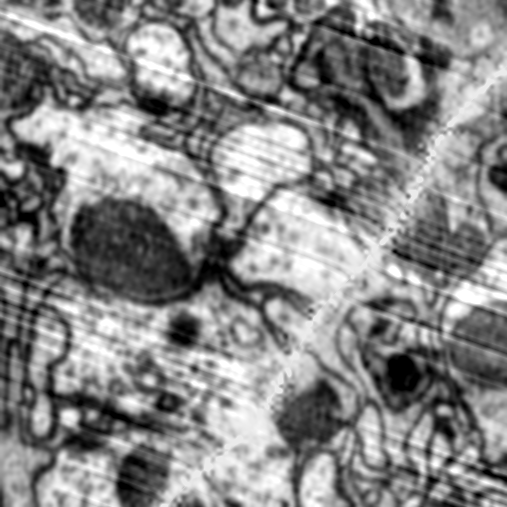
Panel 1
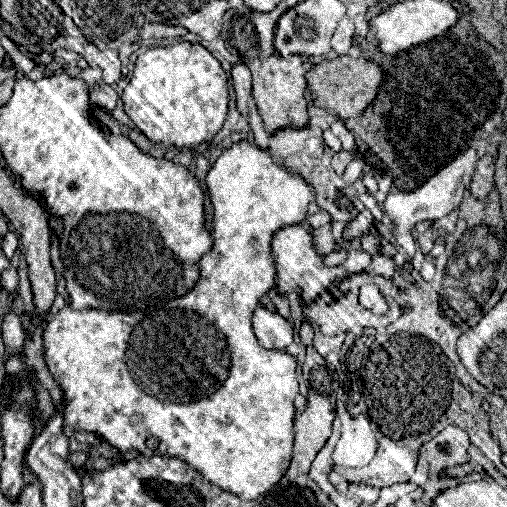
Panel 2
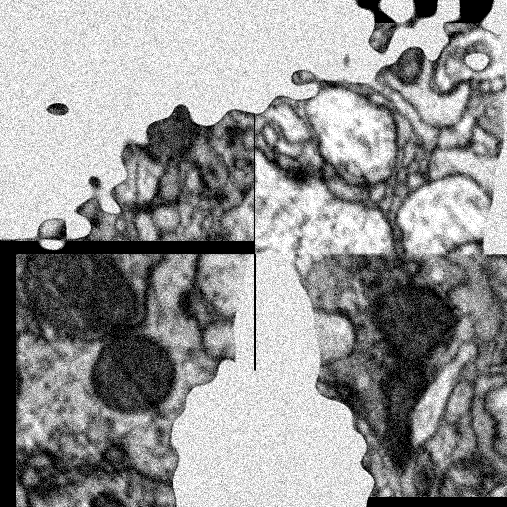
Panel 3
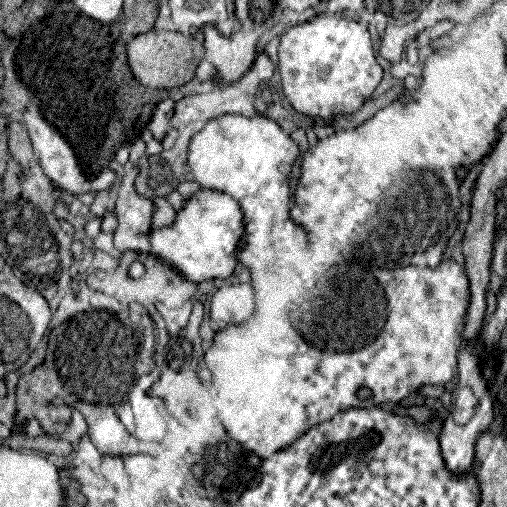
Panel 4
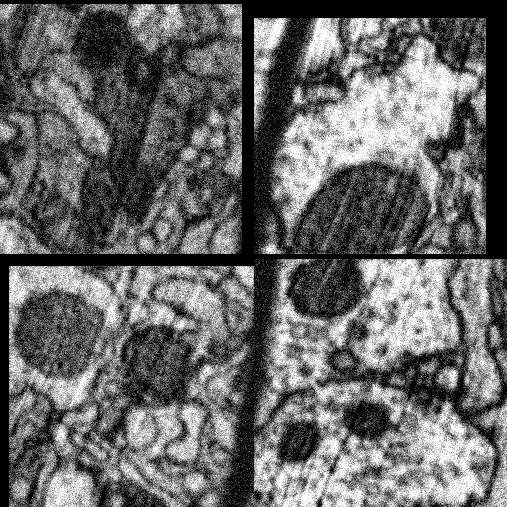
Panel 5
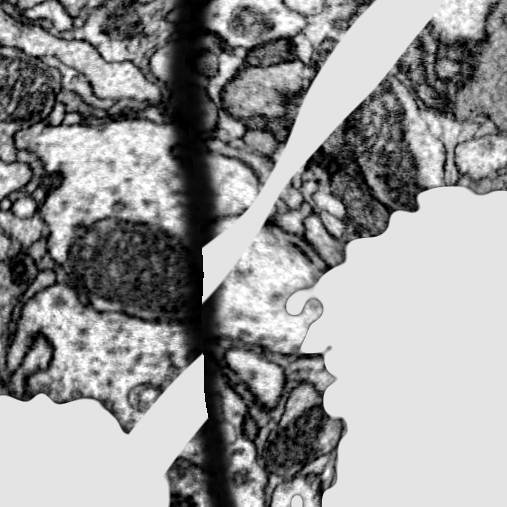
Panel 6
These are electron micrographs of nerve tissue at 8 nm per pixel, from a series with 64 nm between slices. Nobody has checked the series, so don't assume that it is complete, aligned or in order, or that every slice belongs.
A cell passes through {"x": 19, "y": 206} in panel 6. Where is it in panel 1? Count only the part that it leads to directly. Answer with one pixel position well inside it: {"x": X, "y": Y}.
{"x": 29, "y": 205}

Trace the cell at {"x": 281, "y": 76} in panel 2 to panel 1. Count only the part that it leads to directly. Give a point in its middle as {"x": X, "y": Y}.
{"x": 233, "y": 23}

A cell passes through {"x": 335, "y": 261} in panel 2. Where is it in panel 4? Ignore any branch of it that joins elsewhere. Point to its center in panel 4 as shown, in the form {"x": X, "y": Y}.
{"x": 164, "y": 216}

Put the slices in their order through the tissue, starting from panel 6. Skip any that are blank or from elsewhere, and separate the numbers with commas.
6, 1, 5, 3, 4, 2

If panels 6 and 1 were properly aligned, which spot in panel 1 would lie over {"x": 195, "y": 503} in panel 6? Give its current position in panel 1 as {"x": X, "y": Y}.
{"x": 165, "y": 460}

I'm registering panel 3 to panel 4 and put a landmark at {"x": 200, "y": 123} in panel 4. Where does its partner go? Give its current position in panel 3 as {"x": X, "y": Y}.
{"x": 478, "y": 179}

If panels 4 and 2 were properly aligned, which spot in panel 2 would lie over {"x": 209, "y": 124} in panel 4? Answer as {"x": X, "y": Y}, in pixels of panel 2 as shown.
{"x": 293, "y": 153}

